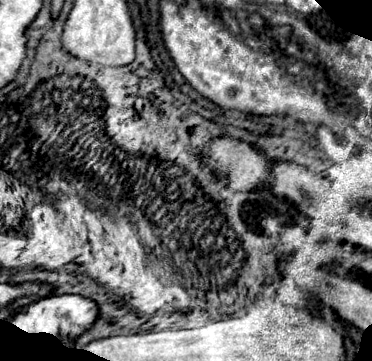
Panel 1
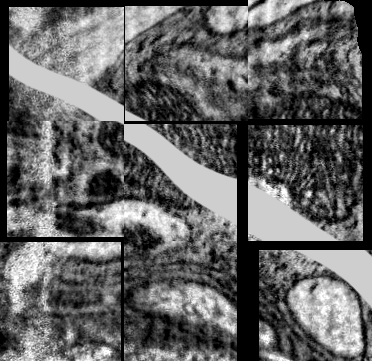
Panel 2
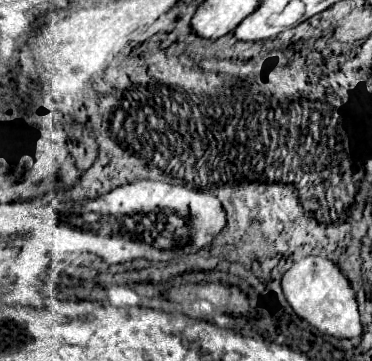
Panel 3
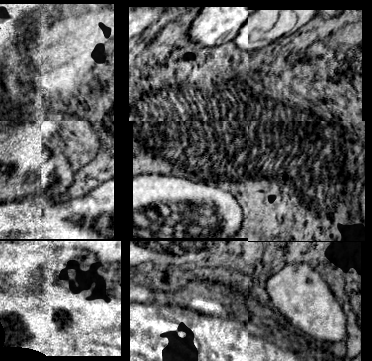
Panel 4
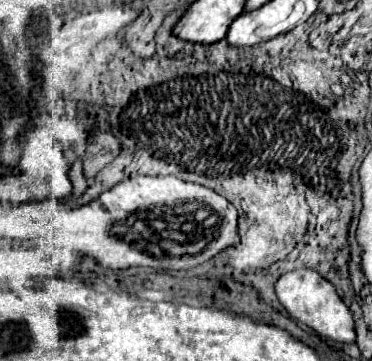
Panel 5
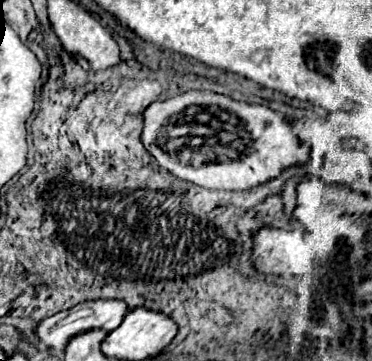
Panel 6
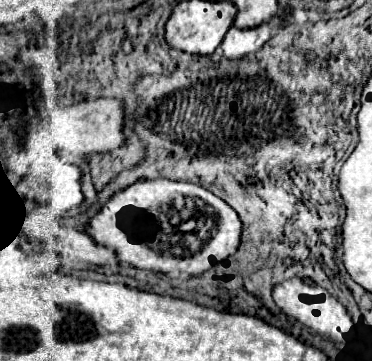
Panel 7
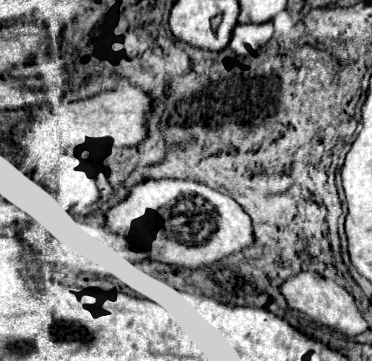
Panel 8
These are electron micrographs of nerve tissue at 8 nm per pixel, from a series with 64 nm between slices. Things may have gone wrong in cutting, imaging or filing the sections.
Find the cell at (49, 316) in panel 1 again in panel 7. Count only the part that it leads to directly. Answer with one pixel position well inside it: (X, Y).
(197, 27)

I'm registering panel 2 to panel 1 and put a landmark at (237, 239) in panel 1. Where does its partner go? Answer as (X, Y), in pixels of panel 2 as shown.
(114, 156)

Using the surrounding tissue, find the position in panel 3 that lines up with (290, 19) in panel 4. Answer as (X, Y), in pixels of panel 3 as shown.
(300, 9)

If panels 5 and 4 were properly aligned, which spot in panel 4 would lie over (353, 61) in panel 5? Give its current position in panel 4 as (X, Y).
(343, 71)

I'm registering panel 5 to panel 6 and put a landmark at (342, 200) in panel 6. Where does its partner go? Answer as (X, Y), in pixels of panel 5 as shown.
(29, 188)

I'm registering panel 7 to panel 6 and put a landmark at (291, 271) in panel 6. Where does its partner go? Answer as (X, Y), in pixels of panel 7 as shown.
(67, 110)

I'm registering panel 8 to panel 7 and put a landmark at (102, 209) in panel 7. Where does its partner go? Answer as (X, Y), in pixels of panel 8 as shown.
(108, 201)

